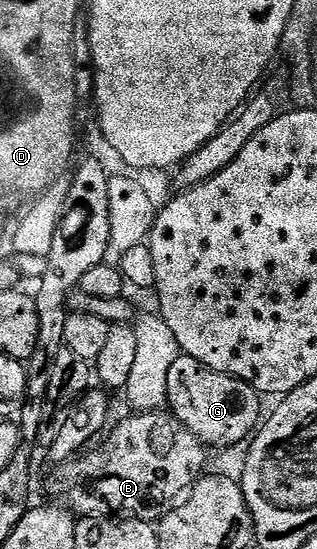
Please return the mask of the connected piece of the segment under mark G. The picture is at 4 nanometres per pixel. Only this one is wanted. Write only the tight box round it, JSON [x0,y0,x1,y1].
[167,356,263,448]

